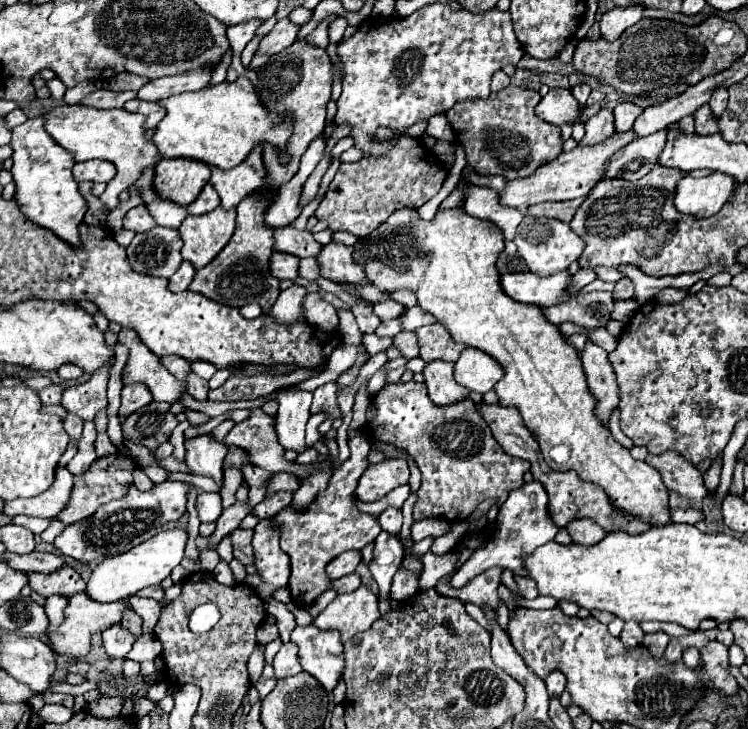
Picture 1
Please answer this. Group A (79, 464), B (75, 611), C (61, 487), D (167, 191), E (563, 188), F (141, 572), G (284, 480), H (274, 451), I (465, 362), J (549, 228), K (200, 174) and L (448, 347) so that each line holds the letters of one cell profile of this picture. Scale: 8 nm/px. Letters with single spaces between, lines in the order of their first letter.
A
B
C
D K
E
F
G
H
I
J
L

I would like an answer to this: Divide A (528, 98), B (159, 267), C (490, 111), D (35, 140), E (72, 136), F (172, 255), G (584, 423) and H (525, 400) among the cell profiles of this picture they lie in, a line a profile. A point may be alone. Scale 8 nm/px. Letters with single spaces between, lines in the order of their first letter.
A C
B F
D
E
G H

